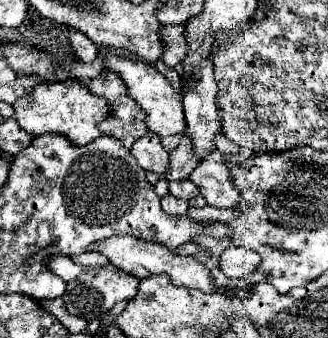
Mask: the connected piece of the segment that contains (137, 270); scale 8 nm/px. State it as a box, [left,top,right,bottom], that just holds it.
[90,236,220,290]

